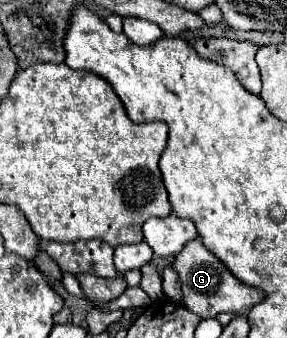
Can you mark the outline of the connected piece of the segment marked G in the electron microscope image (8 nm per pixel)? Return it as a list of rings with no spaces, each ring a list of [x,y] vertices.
[[[199,237],[195,241],[189,241],[189,245],[185,245],[185,249],[171,261],[171,265],[173,269],[177,269],[181,277],[181,293],[183,293],[181,303],[201,319],[213,319],[219,313],[233,313],[233,315],[245,313],[247,309],[263,301],[261,297],[263,293],[259,289],[239,283],[239,279],[235,279],[225,269],[225,265],[207,251],[207,247]]]

